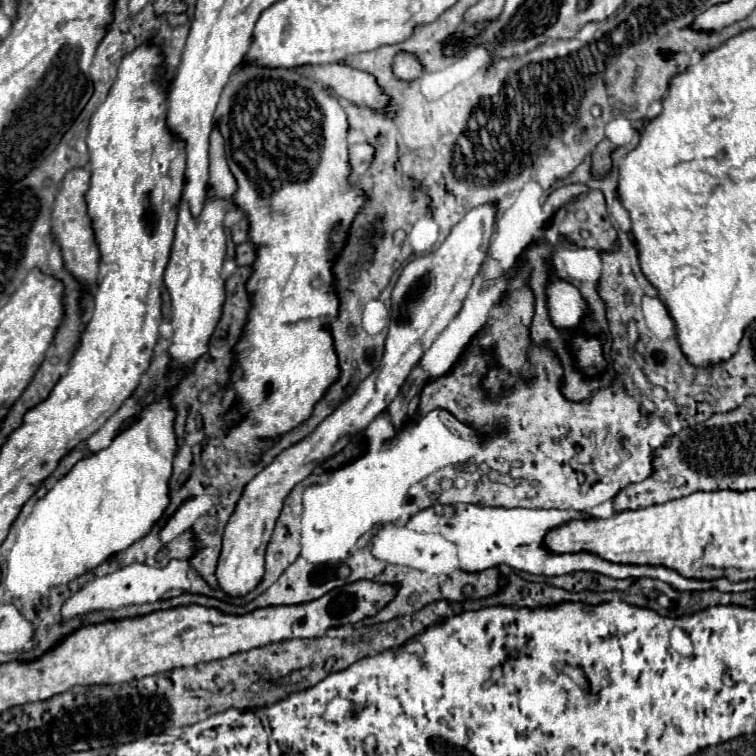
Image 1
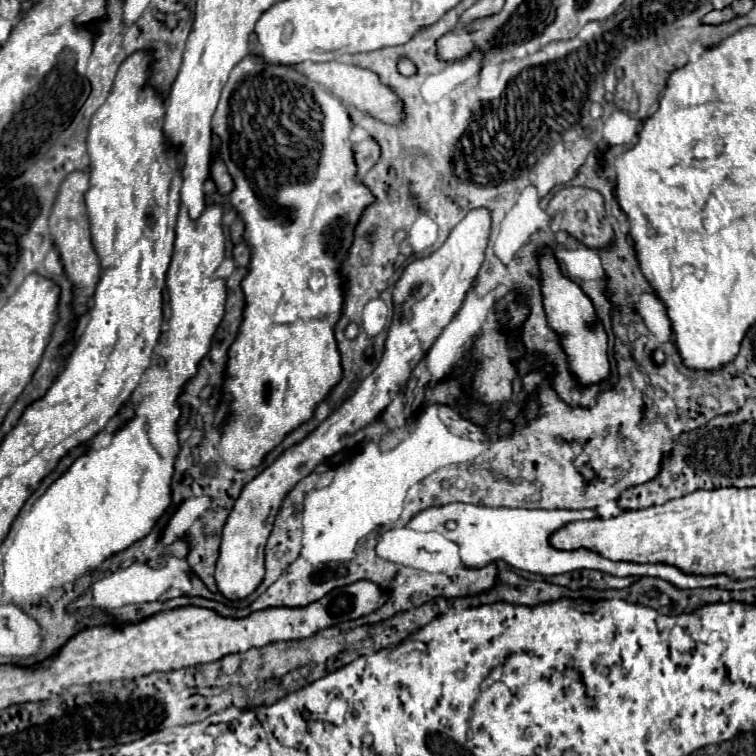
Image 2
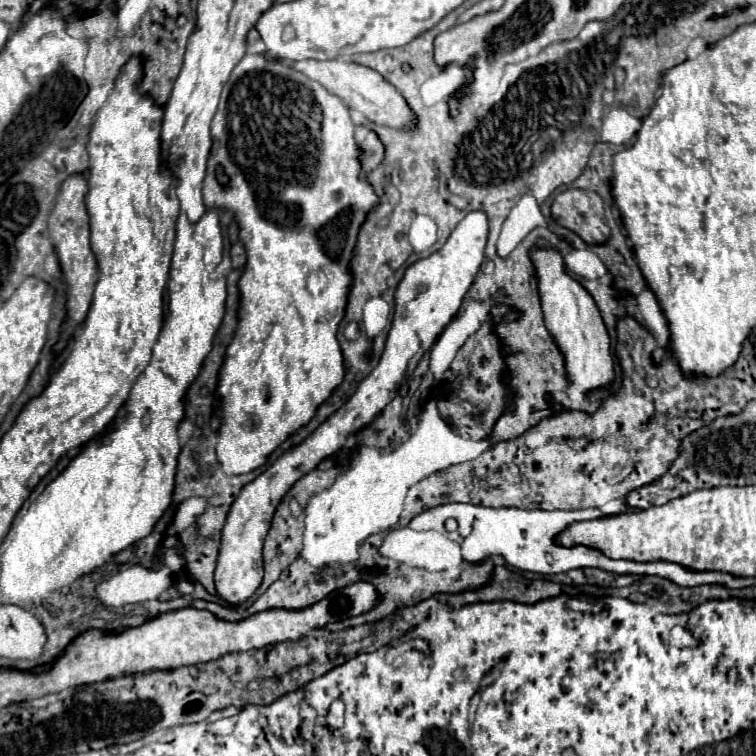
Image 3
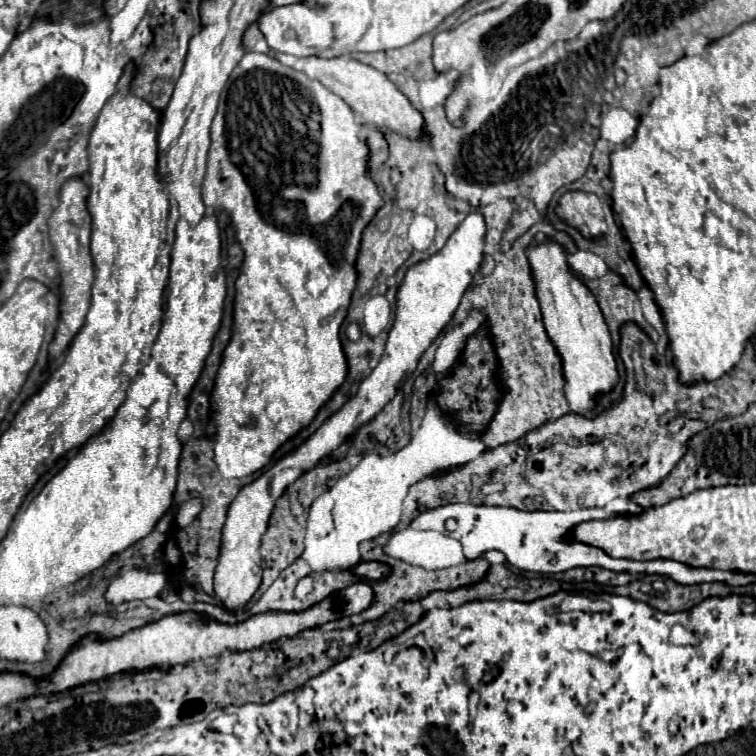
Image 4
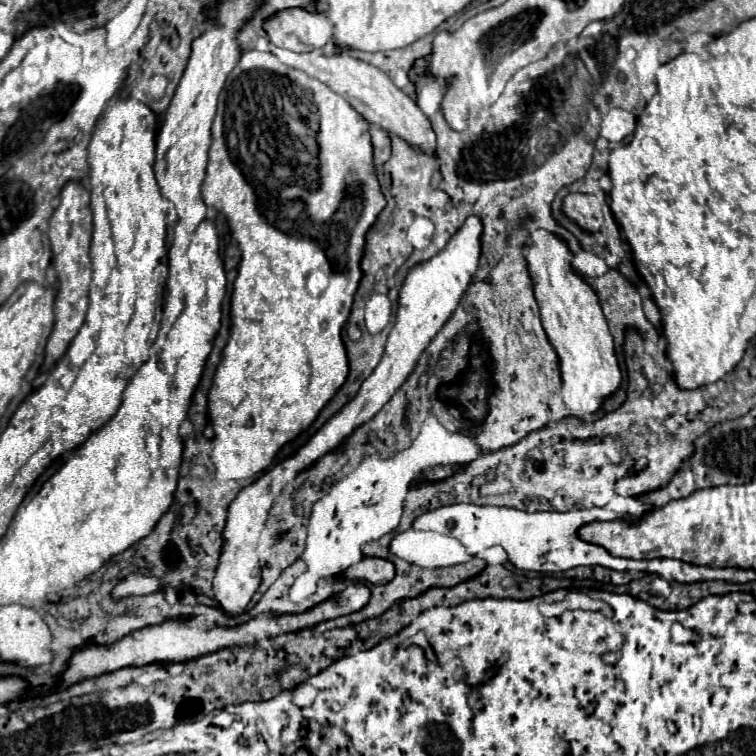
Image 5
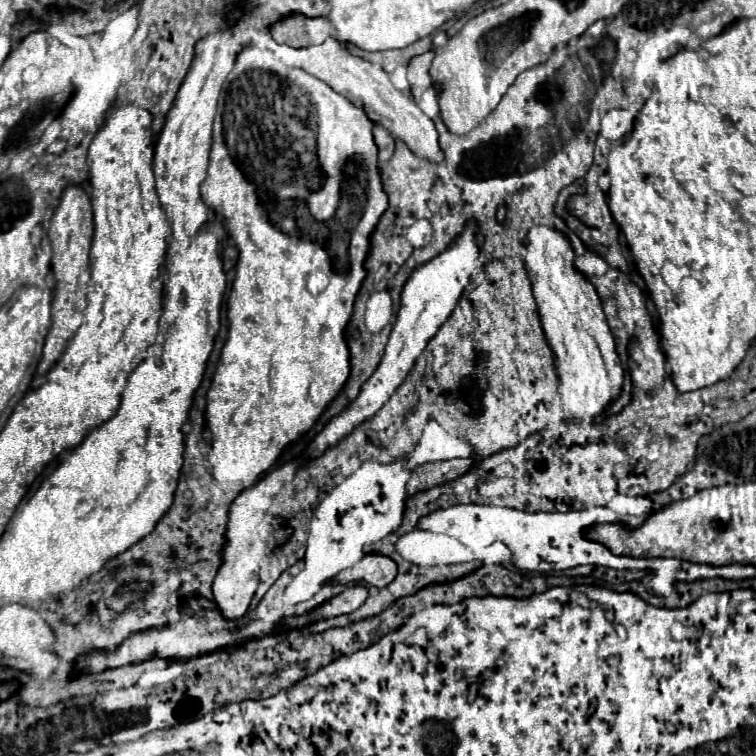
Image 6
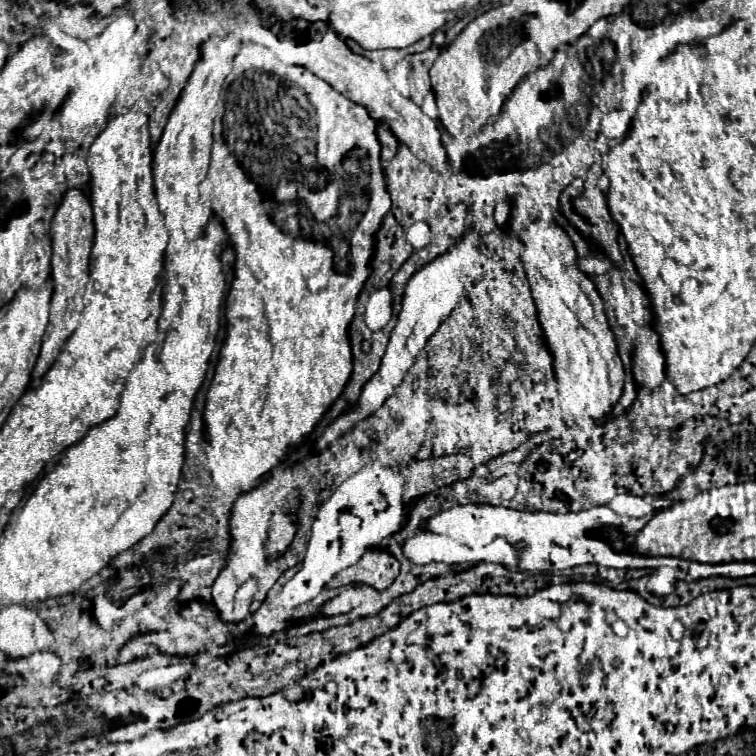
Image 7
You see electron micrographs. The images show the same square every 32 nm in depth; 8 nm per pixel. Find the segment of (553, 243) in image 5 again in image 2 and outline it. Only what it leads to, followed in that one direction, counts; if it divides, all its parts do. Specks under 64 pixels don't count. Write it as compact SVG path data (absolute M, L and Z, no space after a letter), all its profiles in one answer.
M544 256L544 310L548 312L548 324L552 324L556 332L564 332L564 348L568 348L568 356L572 356L572 372L580 376L580 384L588 386L604 380L610 374L608 336L598 324L590 298L560 272L554 256Z

